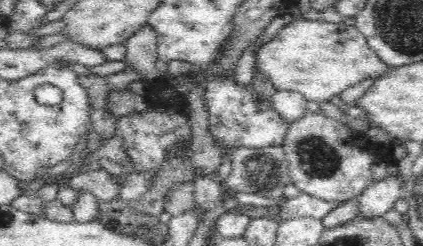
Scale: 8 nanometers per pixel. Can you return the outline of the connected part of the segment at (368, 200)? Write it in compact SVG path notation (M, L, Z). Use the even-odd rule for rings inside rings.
M392 176L384 181L371 183L358 197L359 215L362 220L382 218L394 208L396 200L404 195L400 188L400 181Z

